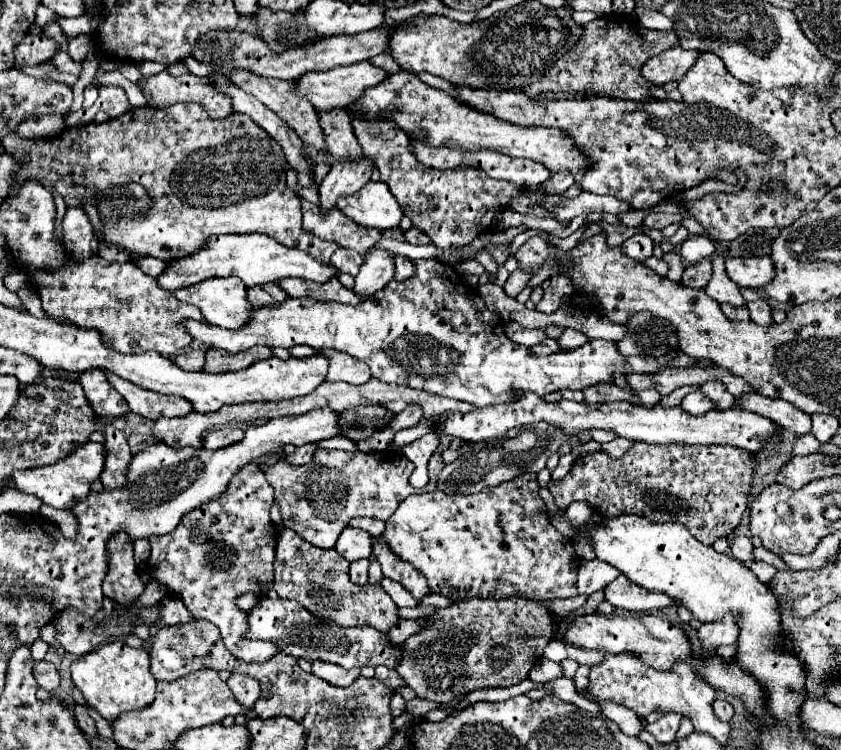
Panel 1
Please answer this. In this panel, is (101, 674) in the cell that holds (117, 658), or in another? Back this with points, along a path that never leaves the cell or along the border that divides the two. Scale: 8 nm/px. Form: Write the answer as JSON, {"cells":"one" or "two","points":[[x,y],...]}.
{"cells":"one","points":[[110,666]]}

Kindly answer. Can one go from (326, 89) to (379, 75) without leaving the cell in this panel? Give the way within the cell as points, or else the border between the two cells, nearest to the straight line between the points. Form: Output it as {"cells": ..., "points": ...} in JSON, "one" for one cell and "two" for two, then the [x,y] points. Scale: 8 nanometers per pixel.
{"cells":"one","points":[[352,82]]}

